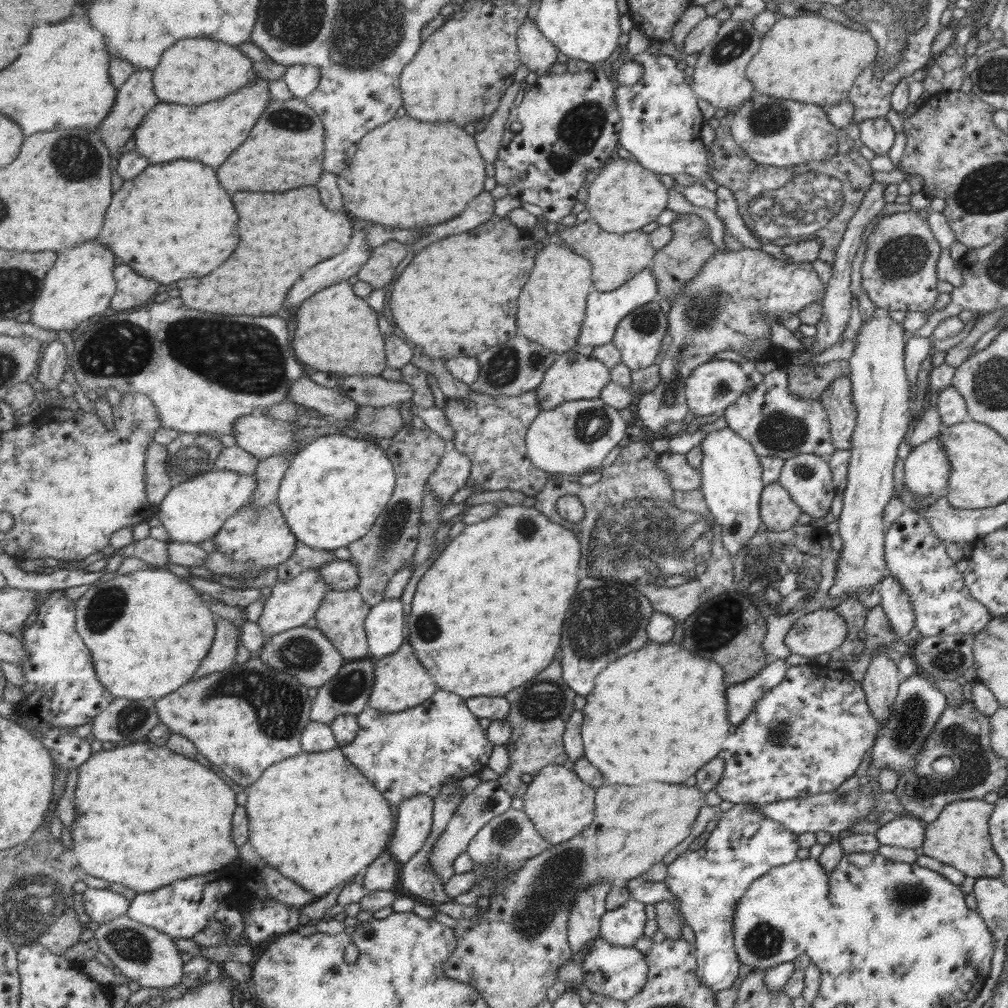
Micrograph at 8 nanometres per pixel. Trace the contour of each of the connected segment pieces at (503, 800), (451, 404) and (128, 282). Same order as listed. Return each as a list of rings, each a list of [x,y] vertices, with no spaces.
[[[496,780],[481,781],[471,793],[471,796],[465,796],[460,802],[458,810],[454,812],[450,824],[446,826],[446,832],[438,838],[434,844],[434,850],[430,854],[430,865],[434,873],[440,877],[440,881],[445,883],[454,875],[454,859],[462,852],[467,850],[470,840],[480,832],[492,818],[504,814],[512,806],[512,797],[502,788],[502,785]]]
[[[470,388],[464,399],[447,399],[443,414],[446,416],[452,430],[454,430],[453,448],[466,454],[471,462],[470,477],[466,481],[466,488],[478,491],[516,490],[526,496],[535,497],[548,482],[547,472],[534,466],[526,455],[525,436],[532,421],[541,414],[541,405],[536,390],[526,391],[516,396],[488,395]]]
[[[120,263],[115,269],[116,294],[110,300],[110,307],[116,311],[128,311],[150,302],[157,294],[158,284],[152,278],[139,276],[130,266]]]

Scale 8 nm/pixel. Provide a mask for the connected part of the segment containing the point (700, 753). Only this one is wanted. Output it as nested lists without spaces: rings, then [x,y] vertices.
[[[649,642],[610,664],[604,676],[598,676],[598,694],[586,696],[588,702],[581,710],[584,712],[583,757],[602,772],[606,784],[638,786],[650,780],[668,784],[686,782],[696,770],[719,755],[724,739],[734,729],[728,719],[727,688],[724,669],[718,663],[700,658],[682,646]]]

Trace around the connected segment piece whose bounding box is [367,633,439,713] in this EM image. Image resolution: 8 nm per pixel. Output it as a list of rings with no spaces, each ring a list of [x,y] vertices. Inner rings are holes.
[[[405,633],[404,643],[399,650],[396,650],[396,653],[375,661],[375,684],[367,706],[389,713],[398,712],[426,702],[439,688],[434,678],[420,663],[415,649],[410,644],[410,638],[406,637],[406,634],[408,633]]]

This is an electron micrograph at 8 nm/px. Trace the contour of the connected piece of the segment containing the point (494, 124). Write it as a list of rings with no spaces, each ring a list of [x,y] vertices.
[[[514,81],[507,89],[500,100],[500,106],[491,114],[490,120],[483,132],[476,134],[476,144],[486,163],[494,163],[497,160],[504,130],[507,124],[508,115],[514,105],[514,98],[518,96],[521,88],[526,88],[523,82]]]

